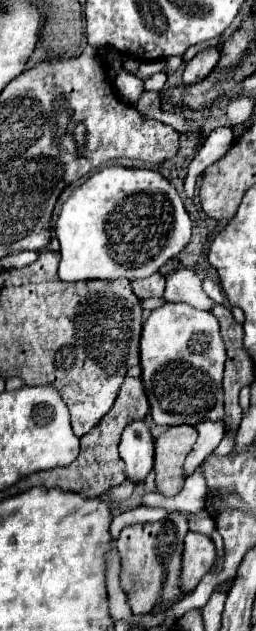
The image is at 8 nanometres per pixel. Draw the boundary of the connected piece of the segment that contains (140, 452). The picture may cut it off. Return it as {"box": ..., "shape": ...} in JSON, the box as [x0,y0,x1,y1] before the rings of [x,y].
{"box":[120,420,154,482],"shape":[[[144,420],[130,422],[120,440],[120,458],[126,464],[128,480],[142,482],[154,464],[154,436]]]}

